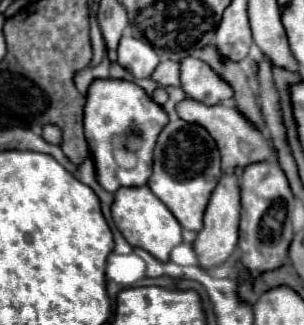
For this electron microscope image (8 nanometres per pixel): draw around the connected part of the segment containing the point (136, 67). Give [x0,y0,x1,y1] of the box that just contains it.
[118,37,160,79]

